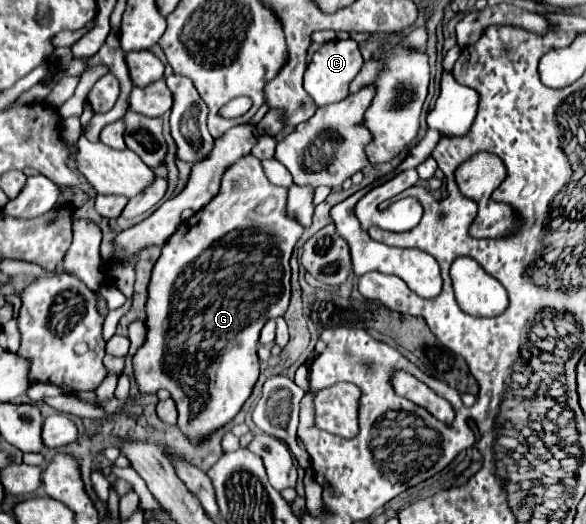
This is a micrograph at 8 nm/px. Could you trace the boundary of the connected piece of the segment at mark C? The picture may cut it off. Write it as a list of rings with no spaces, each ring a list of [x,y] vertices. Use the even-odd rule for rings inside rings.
[[[354,39],[324,43],[312,55],[312,61],[306,67],[306,73],[304,73],[304,89],[314,99],[314,103],[318,107],[330,105],[330,103],[336,103],[336,101],[342,101],[344,97],[348,97],[348,87],[354,81],[354,77],[358,75],[358,71],[362,69],[362,63],[364,63],[364,59],[362,59],[360,49],[358,49],[358,43]]]

